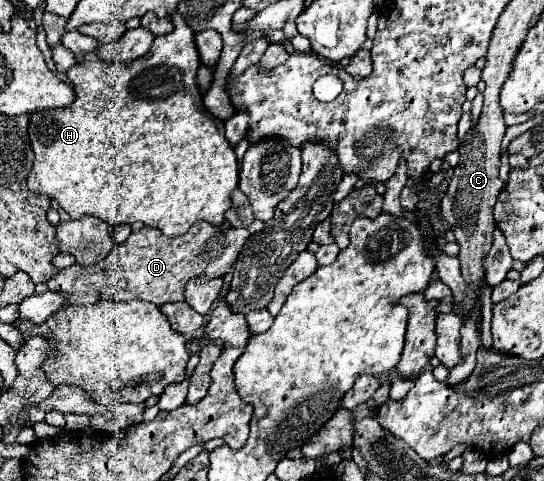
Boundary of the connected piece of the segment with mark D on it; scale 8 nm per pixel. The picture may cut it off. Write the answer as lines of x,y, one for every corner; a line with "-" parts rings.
203,221
195,223
181,237
165,237
153,227
143,227
139,233
131,233
129,239
117,245
103,261
89,267
75,263
61,269
53,279
47,281
47,287
51,291
69,293
69,301
65,301
65,305
143,299
161,307
165,303
183,301
185,283
197,275
223,277
237,261
237,255
249,235
251,233
247,229
235,229
227,221
223,221
219,227
211,227

